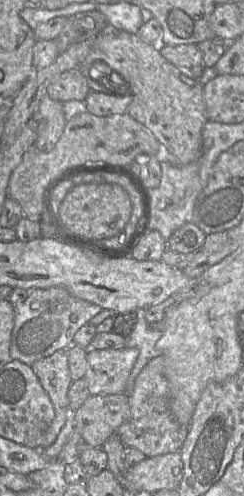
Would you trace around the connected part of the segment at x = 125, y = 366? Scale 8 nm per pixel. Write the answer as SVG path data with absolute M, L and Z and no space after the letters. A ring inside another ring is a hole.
M124 347L122 349L88 349L87 371L85 379L91 395L115 395L126 392L126 383L137 362L139 350Z

